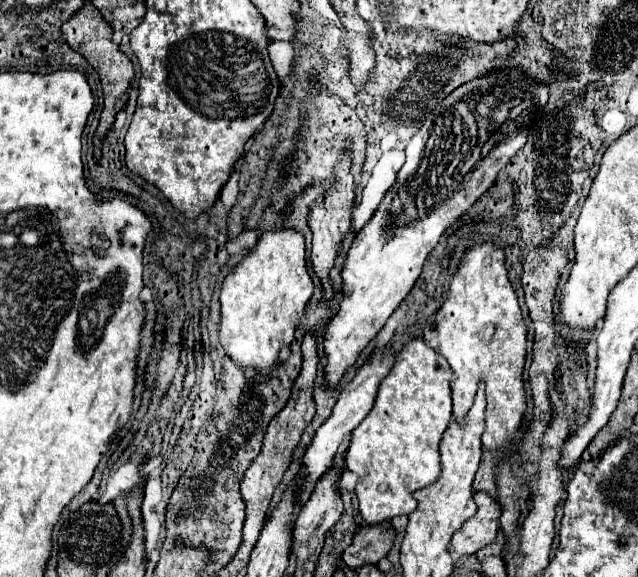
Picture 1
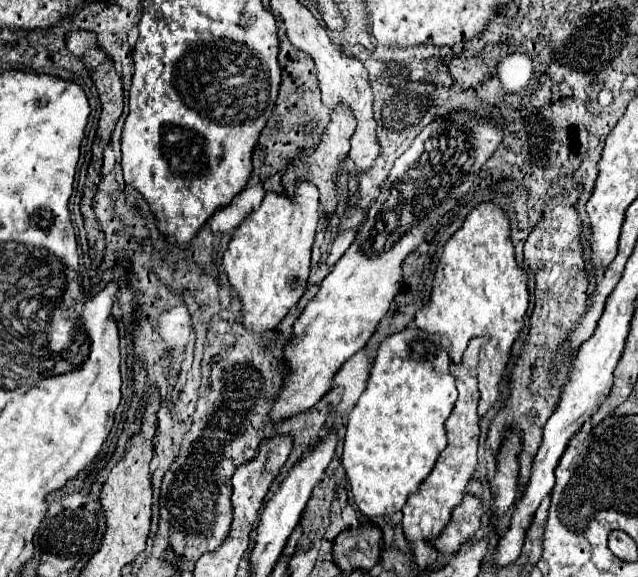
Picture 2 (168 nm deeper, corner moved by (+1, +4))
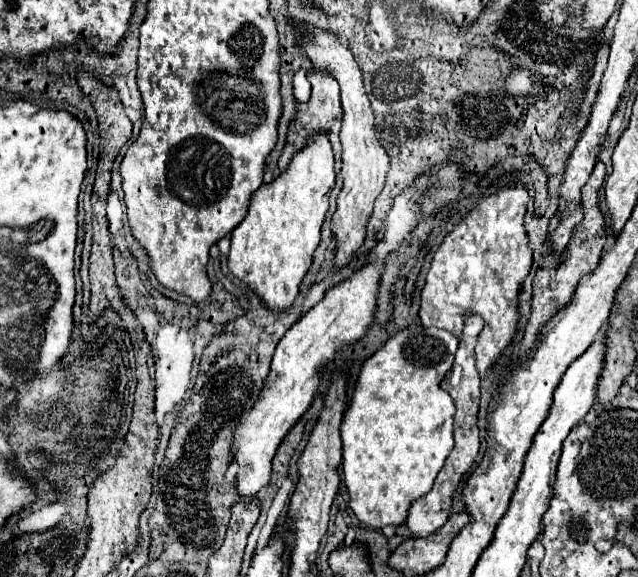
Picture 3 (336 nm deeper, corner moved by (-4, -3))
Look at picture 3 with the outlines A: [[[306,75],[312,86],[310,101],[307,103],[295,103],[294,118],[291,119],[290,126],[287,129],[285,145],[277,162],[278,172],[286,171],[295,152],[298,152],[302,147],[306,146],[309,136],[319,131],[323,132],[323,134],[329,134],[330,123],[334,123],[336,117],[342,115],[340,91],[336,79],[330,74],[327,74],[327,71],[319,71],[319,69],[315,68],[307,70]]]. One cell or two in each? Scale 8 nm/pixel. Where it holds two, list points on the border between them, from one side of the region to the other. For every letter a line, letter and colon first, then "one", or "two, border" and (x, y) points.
A: one

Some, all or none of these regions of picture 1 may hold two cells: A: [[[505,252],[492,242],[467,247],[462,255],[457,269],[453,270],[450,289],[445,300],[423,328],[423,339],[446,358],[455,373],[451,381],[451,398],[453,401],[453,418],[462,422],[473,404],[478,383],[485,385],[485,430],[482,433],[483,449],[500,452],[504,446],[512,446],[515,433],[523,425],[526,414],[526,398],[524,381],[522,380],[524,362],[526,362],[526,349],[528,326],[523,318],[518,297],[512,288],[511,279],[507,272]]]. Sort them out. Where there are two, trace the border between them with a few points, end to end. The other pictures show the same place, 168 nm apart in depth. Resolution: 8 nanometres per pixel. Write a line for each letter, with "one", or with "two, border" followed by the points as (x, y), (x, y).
A: one

